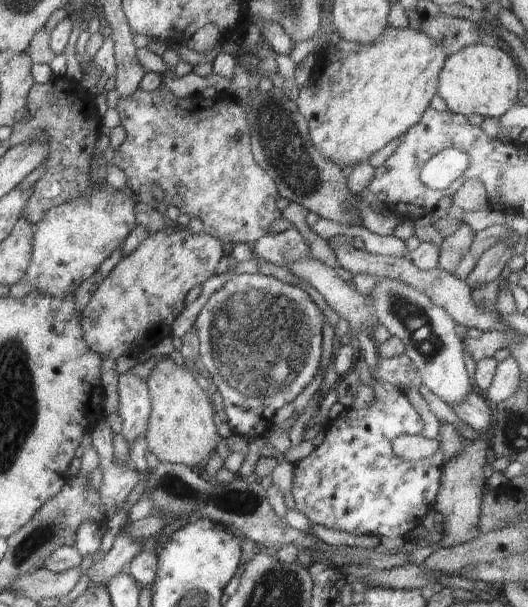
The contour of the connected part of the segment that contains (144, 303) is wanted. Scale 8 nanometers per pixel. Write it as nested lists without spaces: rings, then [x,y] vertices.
[[[189,229],[158,231],[149,236],[132,252],[124,255],[92,294],[87,306],[81,311],[80,322],[87,348],[103,358],[115,360],[120,356],[136,355],[150,349],[167,336],[174,320],[186,307],[184,298],[194,286],[203,284],[214,275],[216,265],[224,256],[222,243],[206,232],[194,233]]]

